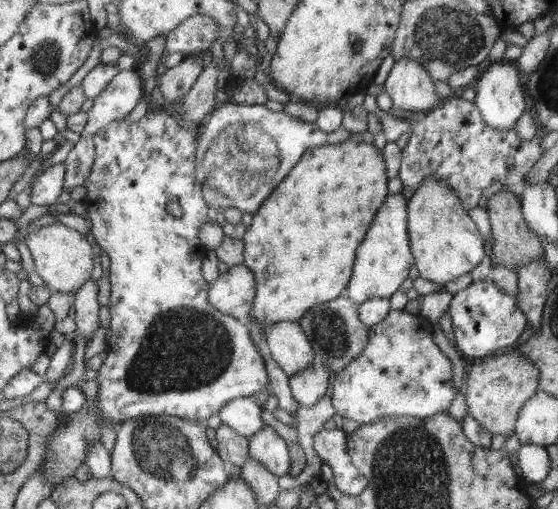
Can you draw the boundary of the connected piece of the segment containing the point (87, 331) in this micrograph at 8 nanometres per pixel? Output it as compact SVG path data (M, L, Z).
M87 280L77 293L73 305L75 305L75 323L77 330L74 335L83 335L86 343L93 337L95 330L99 328L99 302L97 302L98 287L96 281Z

